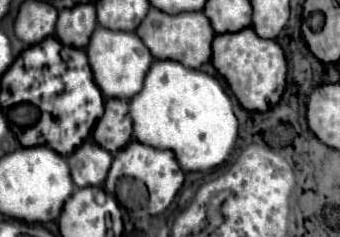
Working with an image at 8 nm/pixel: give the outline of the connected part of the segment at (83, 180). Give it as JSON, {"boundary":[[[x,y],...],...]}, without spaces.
{"boundary":[[[91,138],[85,140],[71,156],[67,156],[71,178],[75,186],[99,186],[103,184],[109,166],[111,166],[111,154],[105,148],[99,148]]]}

